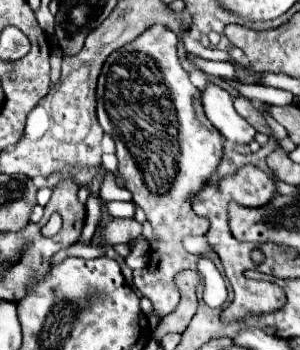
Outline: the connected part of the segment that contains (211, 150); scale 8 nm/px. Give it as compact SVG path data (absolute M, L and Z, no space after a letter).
M154 25L146 29L138 39L128 43L126 47L114 51L100 73L98 79L98 123L104 129L104 133L112 135L116 141L116 155L118 155L118 173L124 181L124 187L134 193L134 203L142 205L146 211L146 219L152 225L154 237L144 239L140 235L138 239L130 241L130 245L146 243L150 247L150 261L142 271L134 271L134 287L152 301L152 313L154 315L170 315L180 301L180 291L174 285L174 275L182 269L196 269L200 255L192 255L184 249L182 239L194 237L194 235L206 235L208 231L208 219L198 217L192 211L190 199L200 191L204 185L208 185L208 179L216 173L222 155L224 155L224 137L206 118L205 113L196 113L194 102L200 102L200 89L192 85L188 73L180 67L178 55L176 55L178 37L174 31L170 31L164 25Z

